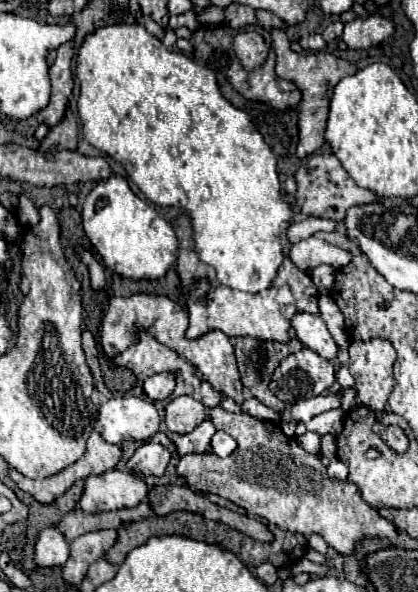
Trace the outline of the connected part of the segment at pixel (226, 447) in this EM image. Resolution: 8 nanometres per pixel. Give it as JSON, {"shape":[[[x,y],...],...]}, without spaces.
{"shape":[[[216,432],[210,438],[210,446],[212,446],[212,454],[216,454],[220,458],[226,458],[226,456],[230,456],[234,452],[236,440],[232,436],[228,436],[226,432]]]}

